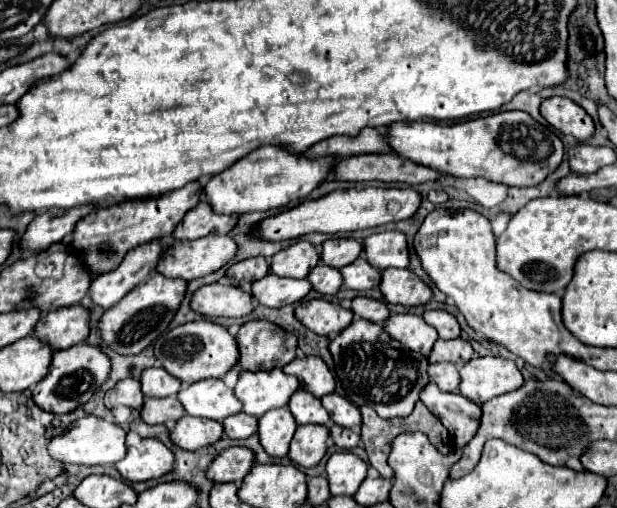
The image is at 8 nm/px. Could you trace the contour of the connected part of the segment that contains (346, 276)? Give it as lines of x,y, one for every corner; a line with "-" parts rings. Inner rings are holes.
360,255
356,261
352,261
350,265
340,269
342,273
342,281
346,289
354,289
354,291
366,291
366,289
374,289
378,287
380,281
380,271
372,269
366,261
364,255

